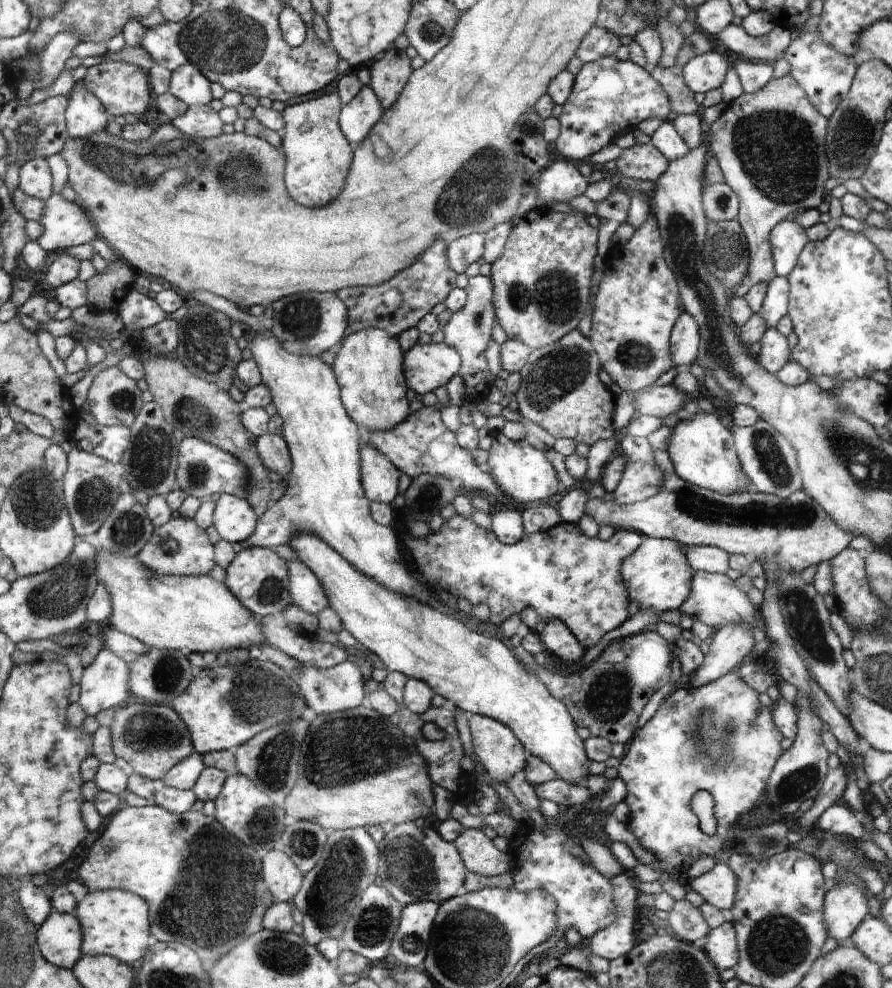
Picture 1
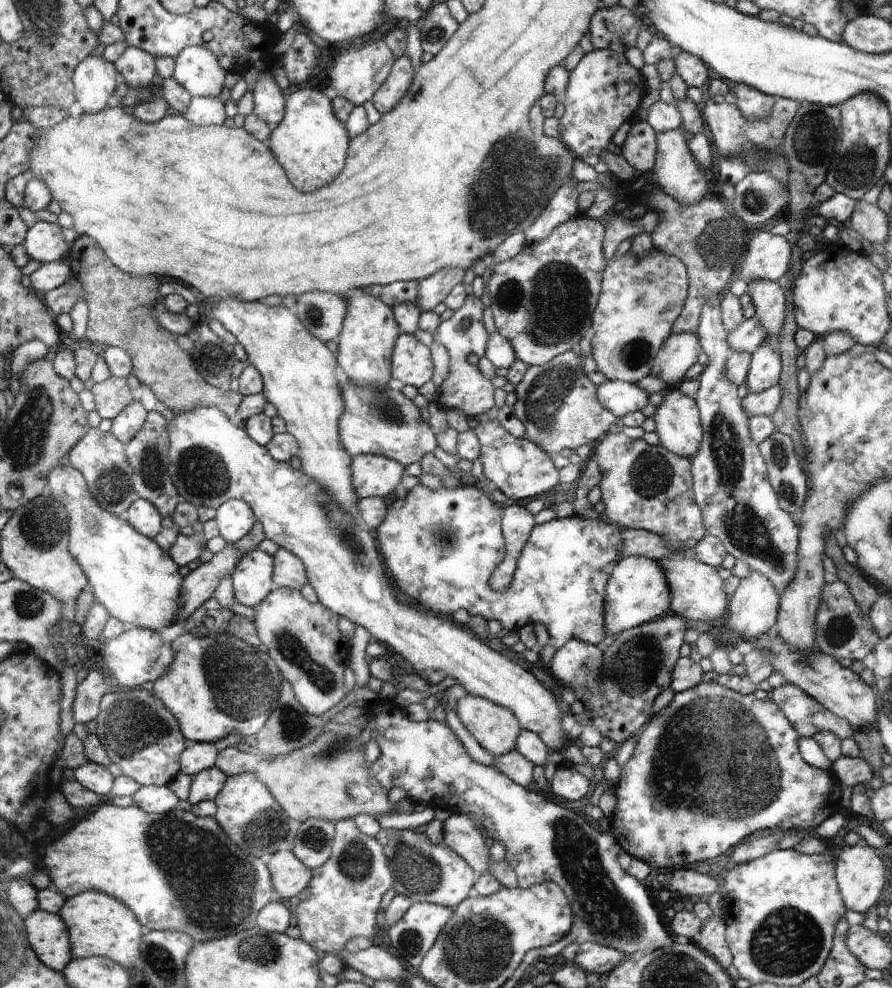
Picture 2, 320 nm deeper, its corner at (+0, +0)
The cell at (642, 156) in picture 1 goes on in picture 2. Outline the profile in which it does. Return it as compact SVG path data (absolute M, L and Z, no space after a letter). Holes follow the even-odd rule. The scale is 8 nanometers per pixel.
M636 120L621 149L622 156L639 174L650 172L658 158L658 133L648 121Z

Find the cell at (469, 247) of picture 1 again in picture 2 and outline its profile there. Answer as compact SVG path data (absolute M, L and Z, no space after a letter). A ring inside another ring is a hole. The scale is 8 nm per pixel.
M443 268L442 271L436 271L434 275L423 279L419 284L417 306L422 311L432 311L444 299L454 286L462 283L464 270L461 268Z

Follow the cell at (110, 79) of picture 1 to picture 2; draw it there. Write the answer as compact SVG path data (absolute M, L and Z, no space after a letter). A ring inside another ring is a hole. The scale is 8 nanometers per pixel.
M128 46L116 64L118 64L122 79L136 92L146 88L152 82L159 81L157 58L144 49Z

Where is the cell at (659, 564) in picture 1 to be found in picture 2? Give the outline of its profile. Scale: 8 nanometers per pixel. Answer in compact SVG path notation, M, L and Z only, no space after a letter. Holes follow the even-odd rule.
M623 557L611 575L606 588L606 629L608 635L622 631L670 613L671 589L659 561L646 557Z

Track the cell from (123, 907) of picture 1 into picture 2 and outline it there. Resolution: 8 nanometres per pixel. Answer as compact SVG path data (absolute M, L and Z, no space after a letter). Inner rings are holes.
M102 891L83 892L67 900L61 915L71 929L76 958L106 957L123 964L128 970L140 963L144 926L124 901Z

